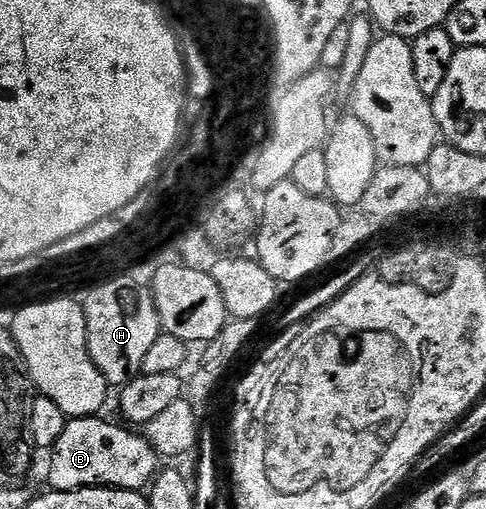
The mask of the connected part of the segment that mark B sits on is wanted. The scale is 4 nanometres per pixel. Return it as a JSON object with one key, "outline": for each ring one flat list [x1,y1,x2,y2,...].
{"outline":[[98,415,77,416,66,421,63,433,55,440,53,449,55,457,51,460,51,480,56,489,90,488,95,485,114,486,117,488,142,489,142,484,150,485,160,471,159,456,155,453,156,445,138,436,130,427,122,428,119,424,110,424,107,420,99,420]]}

